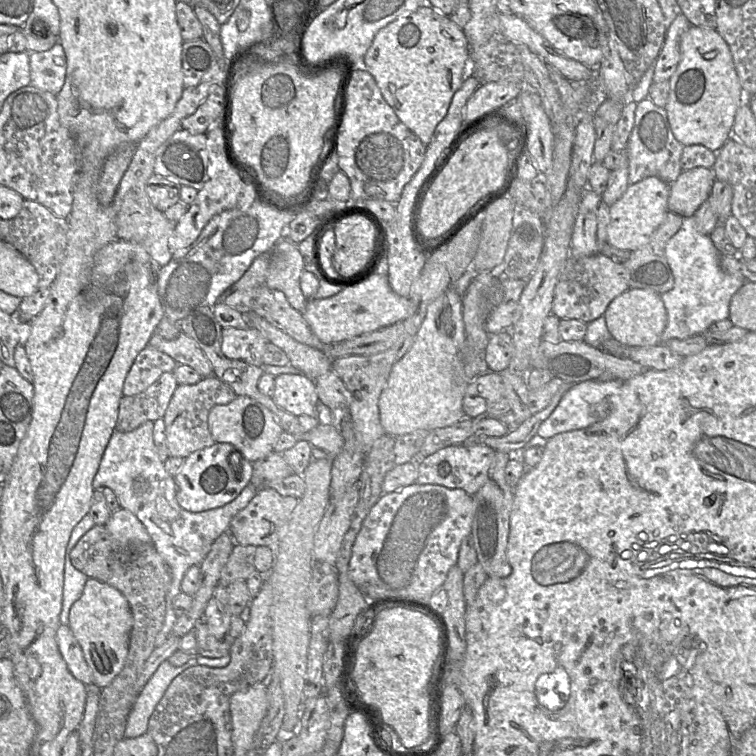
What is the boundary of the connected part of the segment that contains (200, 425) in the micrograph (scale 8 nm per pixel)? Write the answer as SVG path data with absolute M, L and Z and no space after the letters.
M213 375L202 378L198 383L193 385L178 385L163 417L169 456L185 459L195 451L212 446L215 441L209 431L209 412L214 406L229 404L235 397L236 395L233 390Z

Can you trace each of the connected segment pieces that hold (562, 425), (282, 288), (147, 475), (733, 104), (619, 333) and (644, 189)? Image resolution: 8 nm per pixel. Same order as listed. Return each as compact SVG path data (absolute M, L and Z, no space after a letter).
M587 380L573 384L563 395L551 415L539 426L537 435L549 439L559 433L589 427L604 418L610 412L611 397L618 392L622 385L619 380Z
M282 237L270 252L265 285L281 292L288 303L301 314L308 301L300 287L300 277L304 270L305 260L298 245L287 237Z
M146 421L131 432L113 432L92 485L96 491L110 488L114 492L121 509L133 513L144 525L151 544L170 569L172 579L166 594L166 615L163 627L155 639L156 648L165 643L177 620L172 600L181 592L180 585L186 571L204 561L215 540L229 531L232 518L249 504L258 489L249 482L236 499L222 507L199 513L182 509L176 500L175 479L166 472L154 445L153 422Z
M690 26L680 40L680 62L669 80L669 95L664 107L674 137L683 145L703 145L718 152L732 137L735 115L746 101L730 48L716 29Z
M630 288L608 305L604 317L613 339L627 347L656 346L661 344L668 317L661 295L650 289Z
M655 176L629 184L622 197L609 207L607 243L631 252L646 245L669 211L669 193L670 184Z

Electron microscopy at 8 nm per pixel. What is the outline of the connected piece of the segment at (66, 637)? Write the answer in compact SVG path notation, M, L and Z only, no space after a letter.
M60 625L57 630L57 644L70 673L84 685L93 683L93 675L82 649L68 626Z

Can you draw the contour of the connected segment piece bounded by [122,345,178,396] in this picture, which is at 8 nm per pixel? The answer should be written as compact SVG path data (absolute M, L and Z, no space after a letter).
M147 345L135 358L123 384L122 395L134 396L145 391L166 372L173 372L178 364L167 354Z

